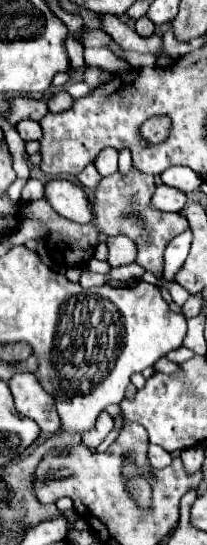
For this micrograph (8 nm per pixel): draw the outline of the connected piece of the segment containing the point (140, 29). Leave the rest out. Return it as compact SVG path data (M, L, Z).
M140 17L140 19L136 21L136 33L142 35L142 37L154 35L154 23L152 23L148 17Z

